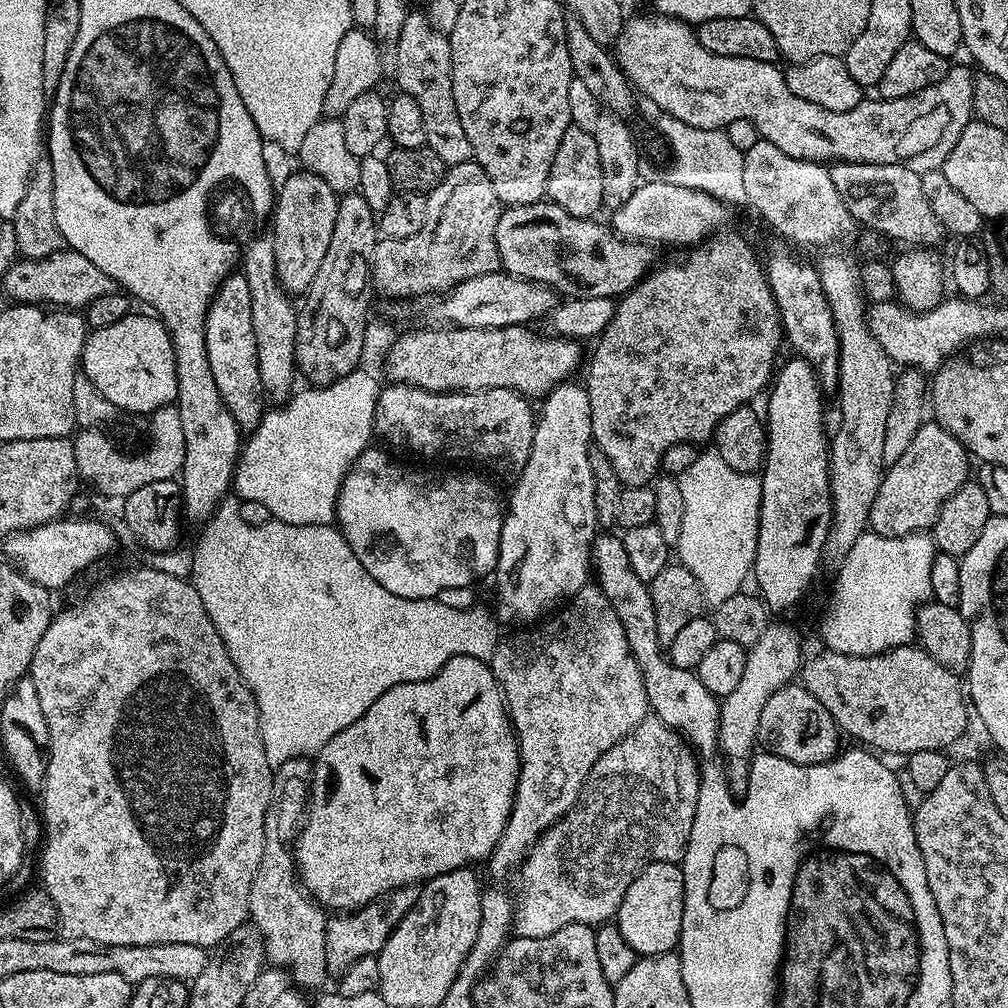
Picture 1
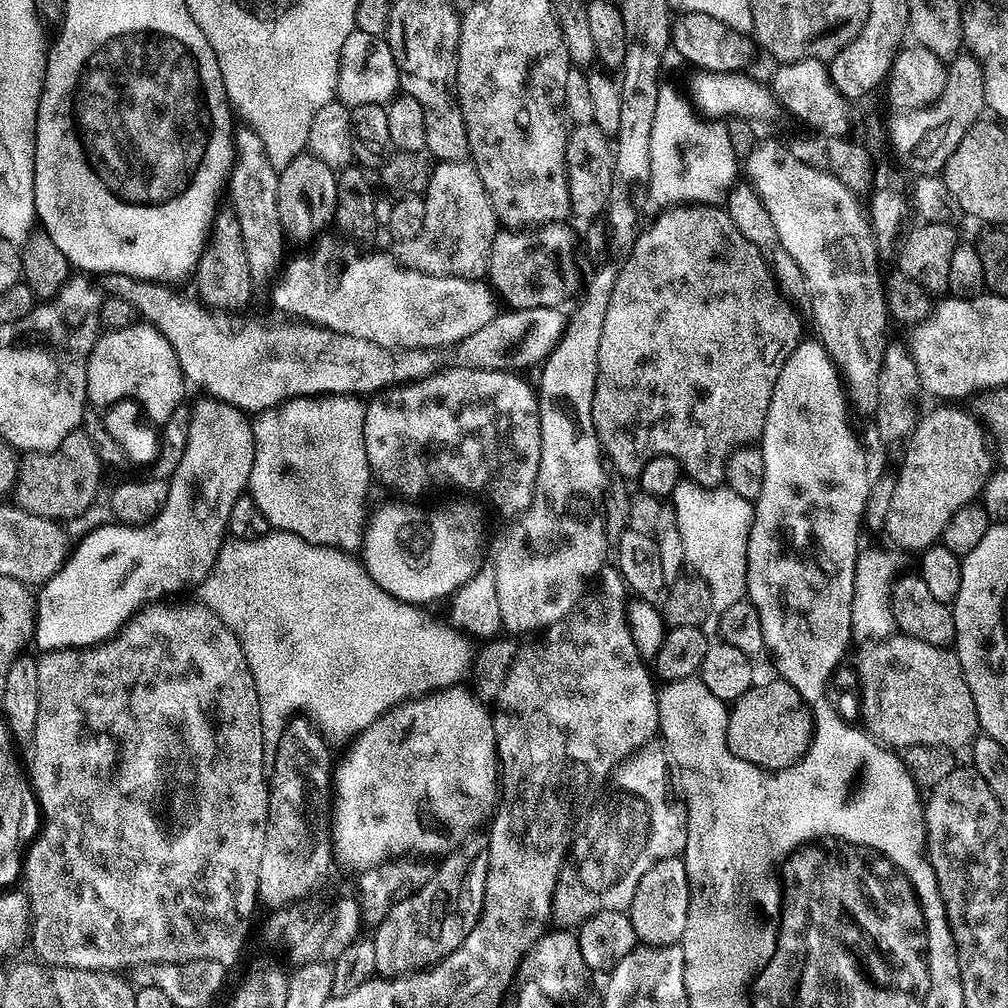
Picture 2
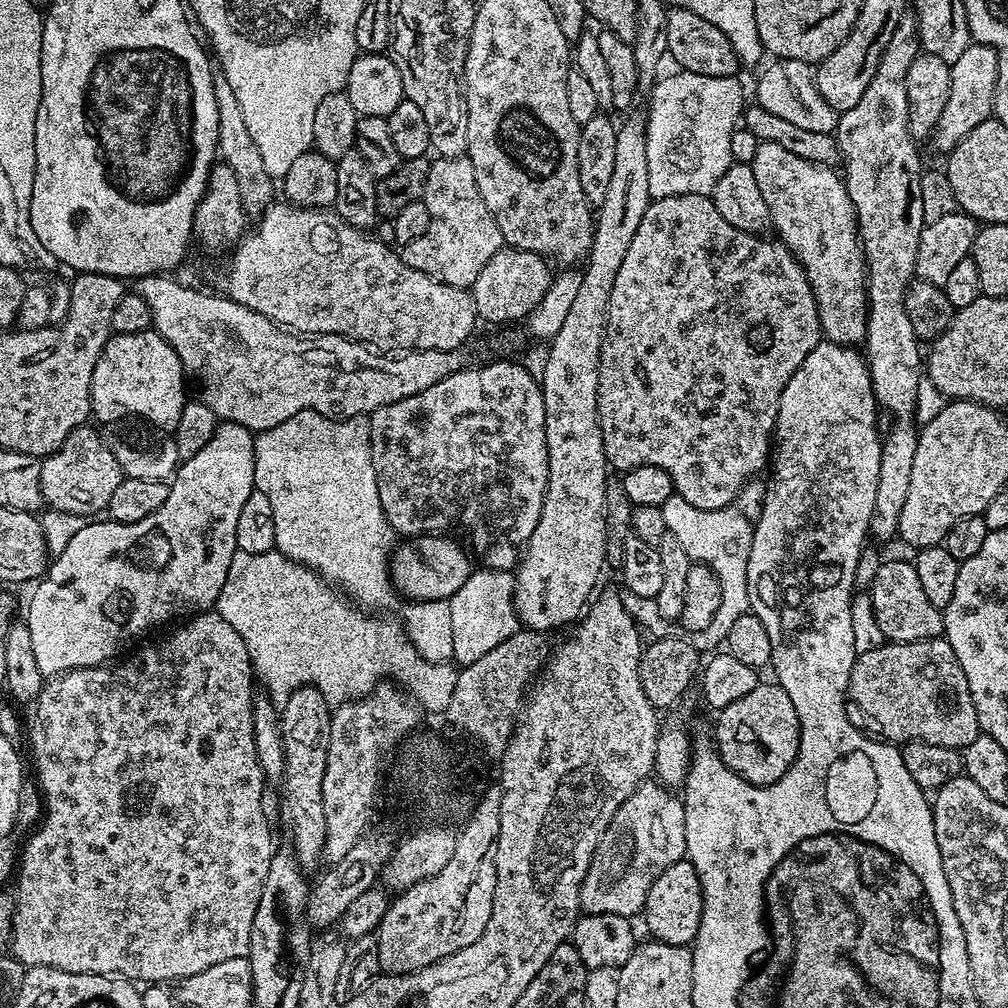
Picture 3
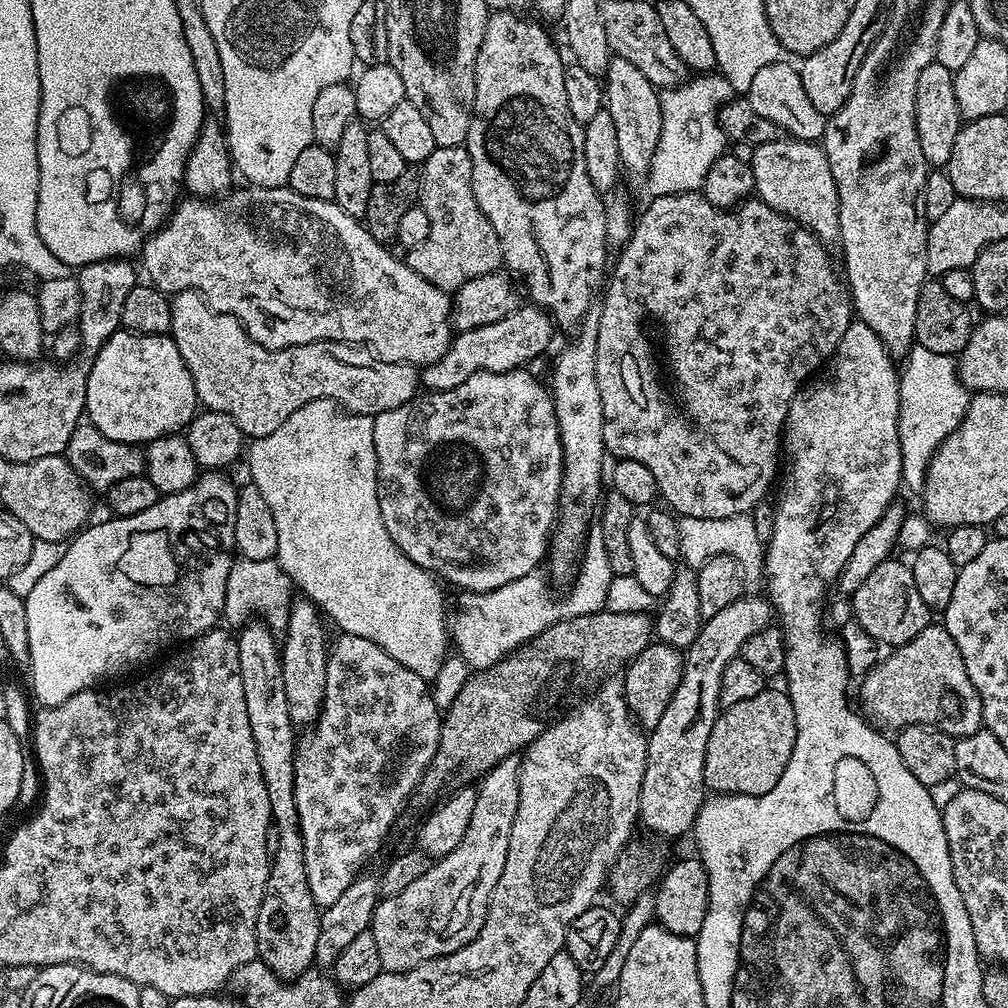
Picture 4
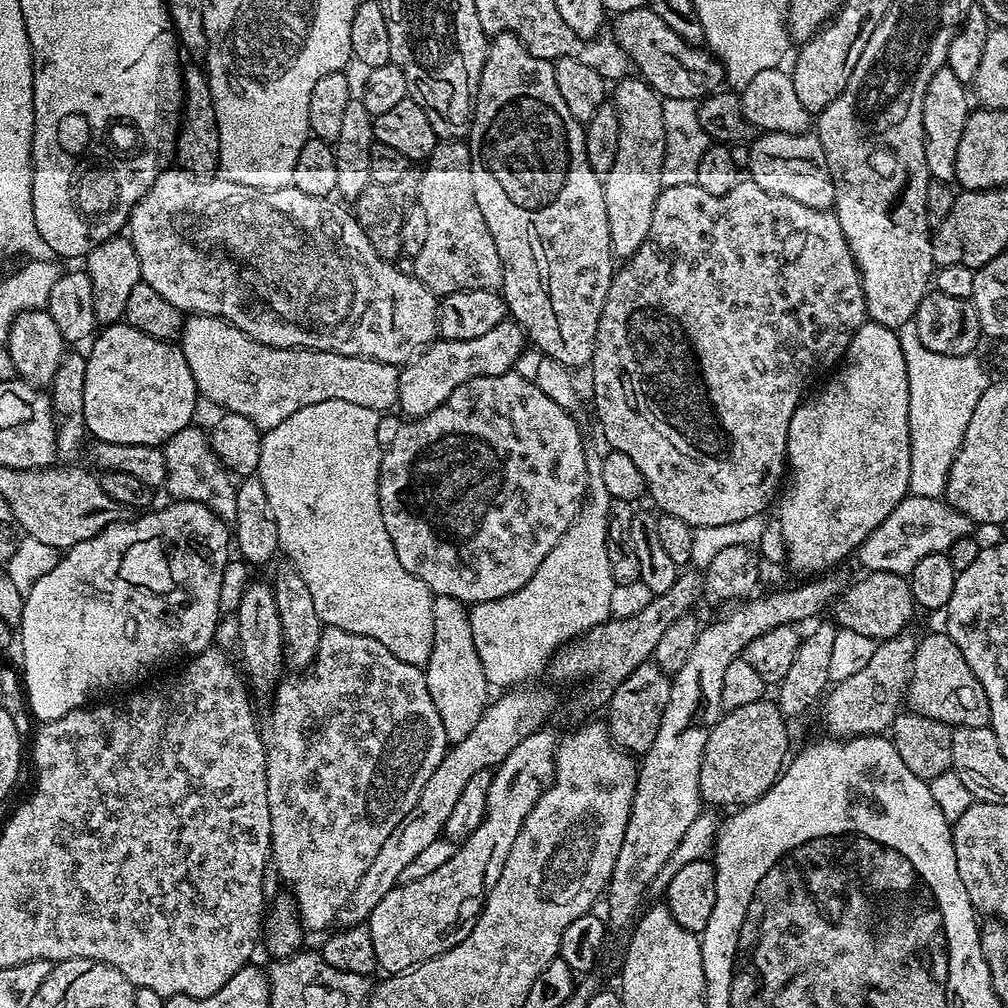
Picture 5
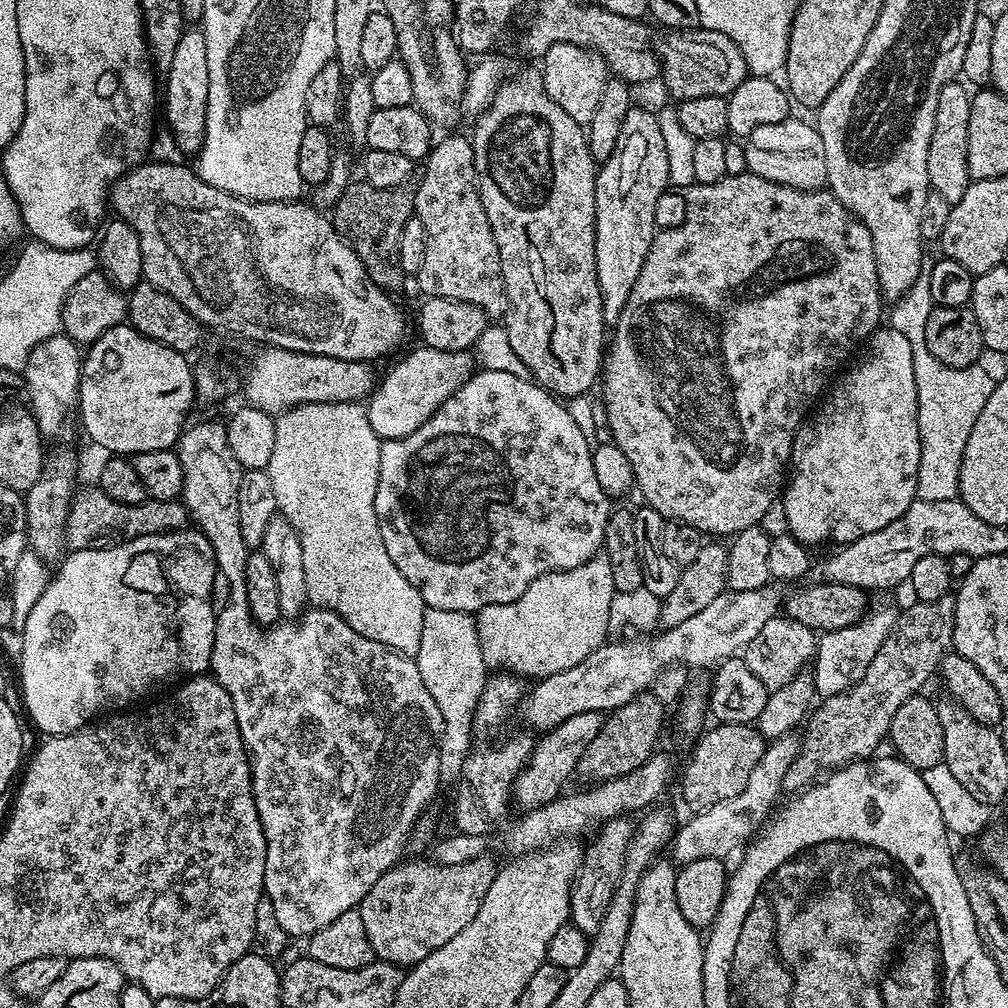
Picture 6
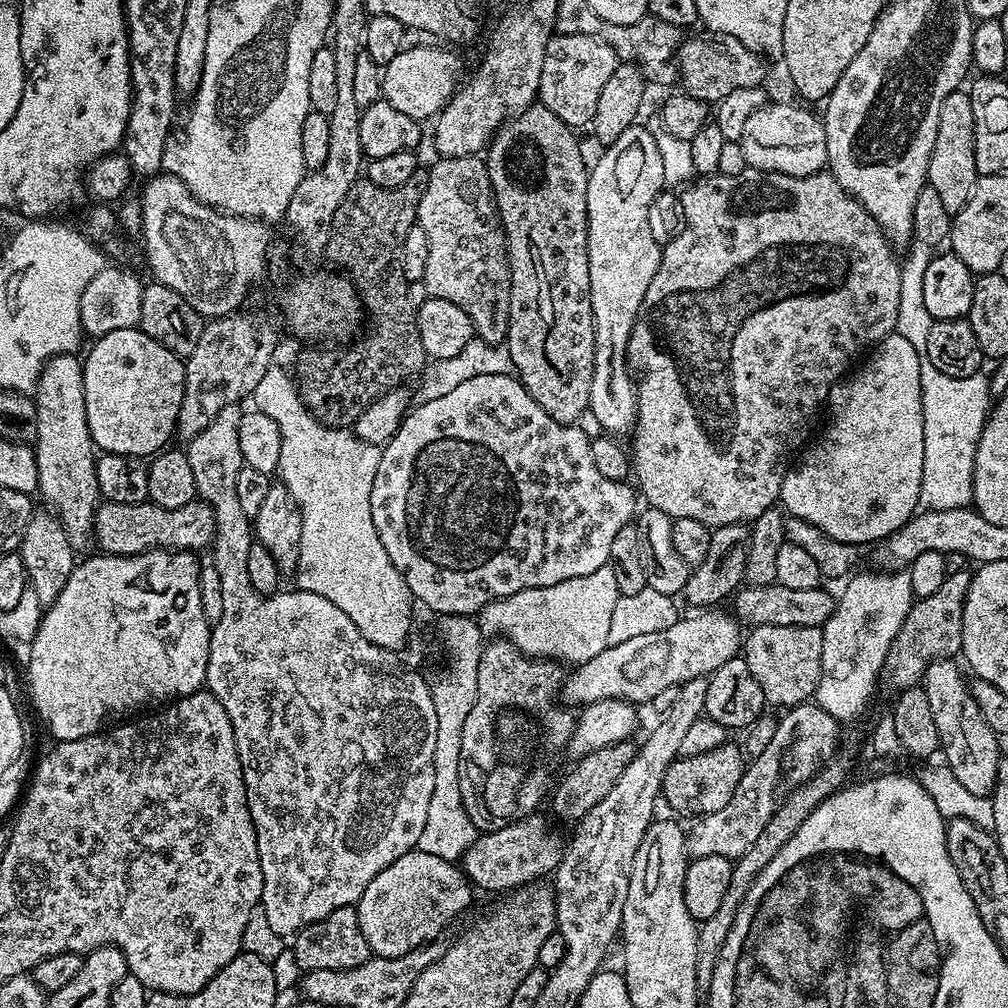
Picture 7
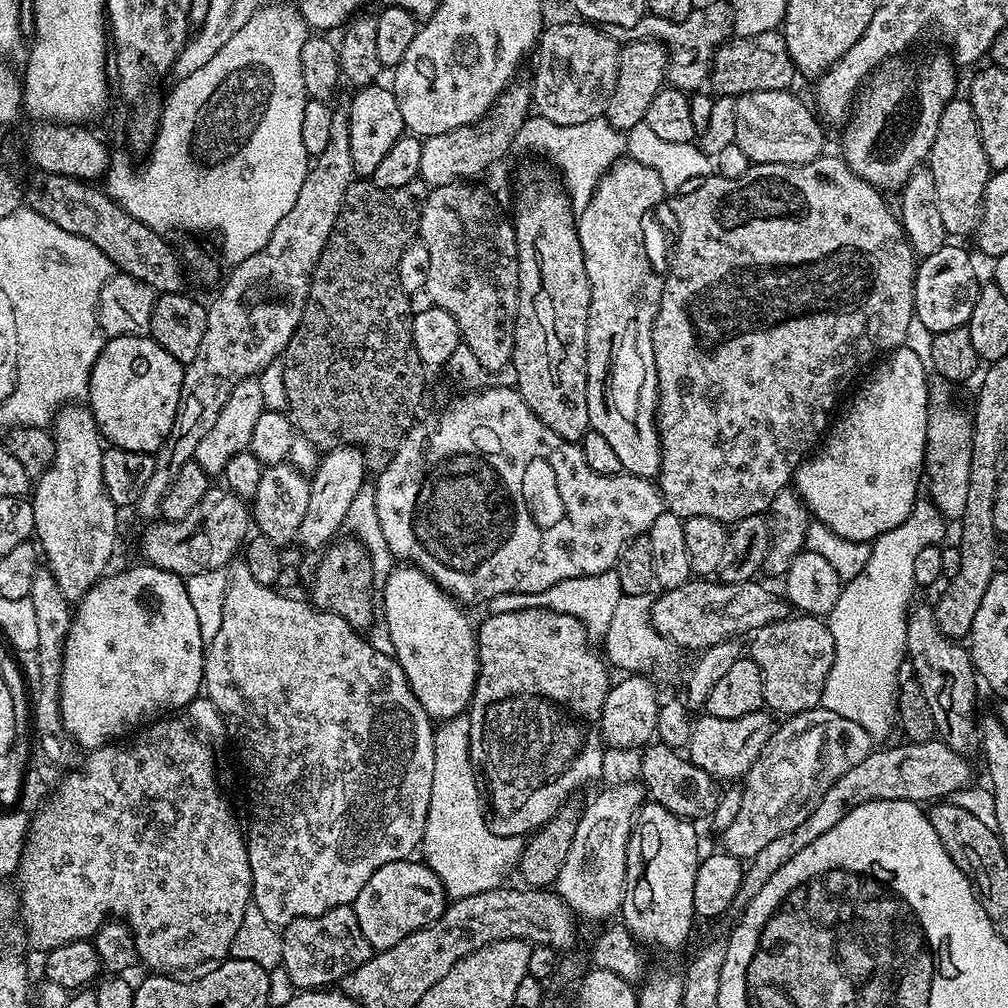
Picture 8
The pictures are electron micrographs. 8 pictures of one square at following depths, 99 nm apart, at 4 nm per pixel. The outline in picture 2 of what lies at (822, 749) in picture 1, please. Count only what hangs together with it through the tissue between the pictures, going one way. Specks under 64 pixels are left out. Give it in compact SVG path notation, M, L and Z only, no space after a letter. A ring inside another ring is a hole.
M773 678L769 684L759 687L754 686L746 694L742 694L740 700L731 705L726 716L724 739L728 742L728 748L742 762L750 762L759 768L775 770L777 768L789 768L804 759L812 745L812 733L814 721L812 710L802 698L802 694L794 686L790 686L785 680Z

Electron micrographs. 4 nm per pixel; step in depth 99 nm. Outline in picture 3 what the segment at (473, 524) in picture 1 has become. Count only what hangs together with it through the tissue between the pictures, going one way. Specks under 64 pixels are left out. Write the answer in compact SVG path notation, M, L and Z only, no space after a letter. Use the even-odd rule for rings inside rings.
M421 534L400 542L404 544L397 543L390 556L395 591L405 592L412 602L448 600L466 582L470 573L469 553L464 553L452 538L448 534Z

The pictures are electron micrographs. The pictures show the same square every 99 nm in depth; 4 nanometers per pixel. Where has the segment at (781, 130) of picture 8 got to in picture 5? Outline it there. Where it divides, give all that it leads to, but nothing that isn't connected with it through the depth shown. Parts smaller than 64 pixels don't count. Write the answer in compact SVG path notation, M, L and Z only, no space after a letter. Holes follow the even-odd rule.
M766 132L757 135L750 144L750 162L746 172L755 184L762 186L762 190L772 196L794 198L794 202L802 202L802 206L823 212L835 205L830 166L826 162L822 142L815 134Z

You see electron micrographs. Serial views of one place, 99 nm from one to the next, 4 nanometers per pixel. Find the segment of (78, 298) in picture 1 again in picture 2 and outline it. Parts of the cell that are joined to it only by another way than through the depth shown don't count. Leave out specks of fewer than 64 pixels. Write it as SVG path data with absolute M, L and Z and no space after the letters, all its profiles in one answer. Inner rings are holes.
M109 272L99 277L98 284L101 289L109 296L117 296L123 298L125 302L130 302L130 306L134 306L137 310L139 319L152 325L153 328L158 329L164 337L166 342L170 342L170 346L174 346L174 354L178 354L178 362L184 371L185 381L189 385L197 384L200 388L205 388L203 391L215 397L216 400L221 400L227 404L233 404L234 407L239 408L245 414L259 414L265 412L268 408L275 408L284 403L285 400L292 400L296 396L326 396L329 394L343 395L343 394L364 394L360 392L368 392L367 394L376 394L381 390L393 387L400 382L411 382L413 380L421 380L435 372L438 364L436 364L433 356L435 356L427 348L406 348L399 353L400 365L396 365L396 360L389 349L378 346L374 342L366 342L366 338L354 338L353 336L339 336L336 332L331 332L328 328L317 328L315 324L307 322L288 322L292 324L280 324L274 328L267 328L264 324L244 324L241 328L236 328L232 332L231 319L225 318L223 315L217 314L215 311L209 310L205 305L201 304L199 299L191 298L187 300L184 296L175 296L172 293L173 289L165 284L155 282L152 280L139 280L130 274L114 274Z

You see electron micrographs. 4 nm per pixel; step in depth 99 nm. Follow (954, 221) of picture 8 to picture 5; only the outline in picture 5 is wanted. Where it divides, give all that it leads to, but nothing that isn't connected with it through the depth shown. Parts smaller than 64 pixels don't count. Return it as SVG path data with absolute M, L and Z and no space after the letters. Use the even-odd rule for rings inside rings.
M942 67L930 86L926 86L926 98L922 98L922 126L924 127L924 145L926 146L926 166L932 180L955 181L956 163L958 162L958 142L962 142L962 130L966 122L970 105L969 89L954 75L954 70Z

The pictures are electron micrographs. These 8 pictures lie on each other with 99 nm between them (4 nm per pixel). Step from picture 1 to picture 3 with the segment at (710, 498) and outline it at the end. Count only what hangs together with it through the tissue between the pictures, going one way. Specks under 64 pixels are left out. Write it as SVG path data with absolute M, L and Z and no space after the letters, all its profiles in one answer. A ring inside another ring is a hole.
M675 494L666 498L666 502L662 506L662 518L666 518L668 534L678 540L690 560L697 564L710 566L710 570L714 570L714 574L718 578L718 586L722 586L722 602L710 622L710 626L706 626L706 630L697 632L691 637L693 646L701 654L715 653L727 641L734 622L738 618L742 618L742 614L750 611L748 606L750 594L746 586L746 566L750 562L753 521L746 519L734 506L718 510L698 510L698 506L690 506L690 502L686 502L686 498Z

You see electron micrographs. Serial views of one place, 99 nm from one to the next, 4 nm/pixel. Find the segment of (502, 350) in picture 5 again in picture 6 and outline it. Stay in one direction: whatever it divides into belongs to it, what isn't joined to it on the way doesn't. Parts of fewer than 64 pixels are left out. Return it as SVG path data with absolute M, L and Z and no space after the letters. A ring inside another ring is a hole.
M423 344L396 363L384 377L381 377L366 407L371 429L382 440L401 440L418 430L426 421L473 375L476 360L469 351L446 351L426 347Z

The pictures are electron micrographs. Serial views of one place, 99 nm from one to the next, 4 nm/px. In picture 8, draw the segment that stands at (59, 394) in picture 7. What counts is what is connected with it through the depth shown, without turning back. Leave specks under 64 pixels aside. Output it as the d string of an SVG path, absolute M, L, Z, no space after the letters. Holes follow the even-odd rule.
M80 402L64 405L52 419L50 431L54 442L54 462L35 481L30 496L34 510L34 536L48 571L54 574L58 582L58 590L62 590L69 602L78 602L109 571L108 563L116 548L118 509L110 494L106 494L106 486L102 482L102 454L105 445L102 443L100 429L96 427L96 420L92 417L91 407Z

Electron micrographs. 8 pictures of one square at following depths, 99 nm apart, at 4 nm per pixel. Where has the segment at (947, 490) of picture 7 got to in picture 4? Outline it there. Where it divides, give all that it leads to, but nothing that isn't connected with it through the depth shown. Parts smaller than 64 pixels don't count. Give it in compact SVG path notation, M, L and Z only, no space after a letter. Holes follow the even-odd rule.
M913 343L908 355L903 357L902 367L898 372L900 382L900 401L898 402L898 446L902 450L902 470L900 478L903 487L916 494L923 493L926 474L938 446L958 427L968 409L970 390L960 380L958 364L953 357L946 354L934 354L926 346Z

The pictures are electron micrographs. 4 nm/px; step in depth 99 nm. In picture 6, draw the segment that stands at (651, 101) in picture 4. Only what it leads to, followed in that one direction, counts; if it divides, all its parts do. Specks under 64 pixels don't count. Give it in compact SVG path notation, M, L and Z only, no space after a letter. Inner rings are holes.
M634 106L624 115L622 134L618 134L618 146L614 146L614 154L599 165L596 174L596 241L594 242L594 258L598 286L602 294L604 319L614 322L618 314L622 314L622 306L626 306L626 298L630 298L630 290L634 282L638 282L638 274L642 270L642 262L646 262L646 254L656 237L656 203L660 200L664 188L669 187L668 163L666 162L666 142L662 139L662 126L656 121L657 113L647 112L640 106Z

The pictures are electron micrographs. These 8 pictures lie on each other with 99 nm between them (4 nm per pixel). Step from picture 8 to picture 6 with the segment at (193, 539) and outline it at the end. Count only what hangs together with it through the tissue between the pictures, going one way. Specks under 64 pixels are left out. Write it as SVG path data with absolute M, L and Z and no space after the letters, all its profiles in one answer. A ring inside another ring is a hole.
M98 486L85 492L77 491L68 505L68 531L66 544L69 549L109 548L124 540L133 540L146 534L178 532L189 523L188 507L180 500L144 500L134 506L114 502Z

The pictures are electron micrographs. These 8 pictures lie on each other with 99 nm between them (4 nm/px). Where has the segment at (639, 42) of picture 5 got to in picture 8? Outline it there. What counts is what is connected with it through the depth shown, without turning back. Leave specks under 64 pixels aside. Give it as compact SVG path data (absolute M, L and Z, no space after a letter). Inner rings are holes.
M783 31L754 34L753 36L736 36L724 41L712 59L710 88L716 96L745 96L762 90L791 89L792 79L797 79L796 63L790 58L790 50L784 41Z

